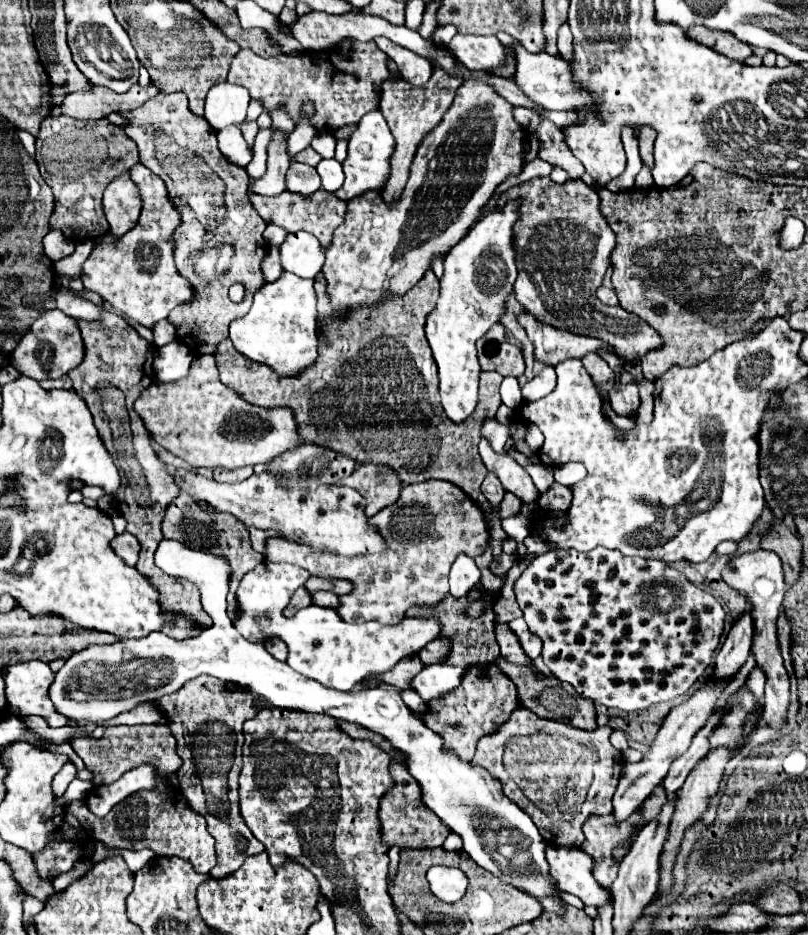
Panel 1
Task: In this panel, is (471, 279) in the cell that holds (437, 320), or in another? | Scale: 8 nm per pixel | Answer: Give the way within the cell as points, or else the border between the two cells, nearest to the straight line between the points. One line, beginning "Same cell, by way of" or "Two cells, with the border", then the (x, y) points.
Same cell, by way of (448, 297)

